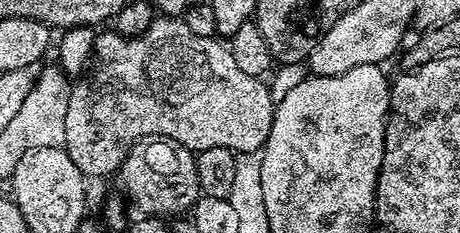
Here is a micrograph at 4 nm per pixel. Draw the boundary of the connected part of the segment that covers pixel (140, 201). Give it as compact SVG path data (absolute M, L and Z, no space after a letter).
M160 138L136 140L125 153L119 177L127 191L133 195L133 204L145 214L181 212L192 209L199 199L197 175L193 166L194 157L178 145Z

